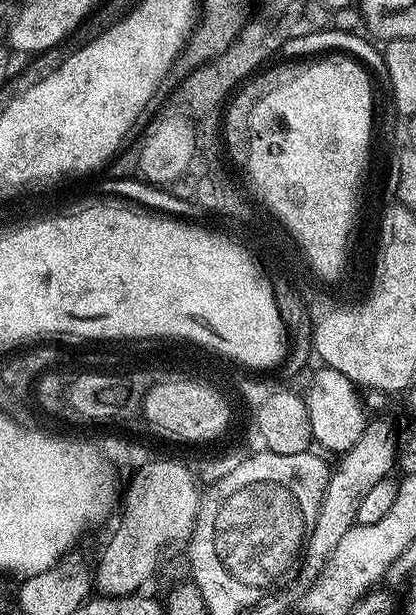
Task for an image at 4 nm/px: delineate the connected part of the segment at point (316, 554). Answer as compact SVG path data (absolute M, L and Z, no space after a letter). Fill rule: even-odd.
M377 417L368 422L359 435L359 443L351 447L346 453L340 454L341 461L330 472L327 491L323 495L321 514L317 516L315 527L309 536L307 546L303 551L303 569L305 565L306 578L312 579L323 569L323 563L335 549L335 543L347 535L351 526L357 524L357 512L359 511L359 499L371 491L371 486L379 483L379 479L390 476L394 472L399 461L399 445L397 449L397 429L389 421Z

